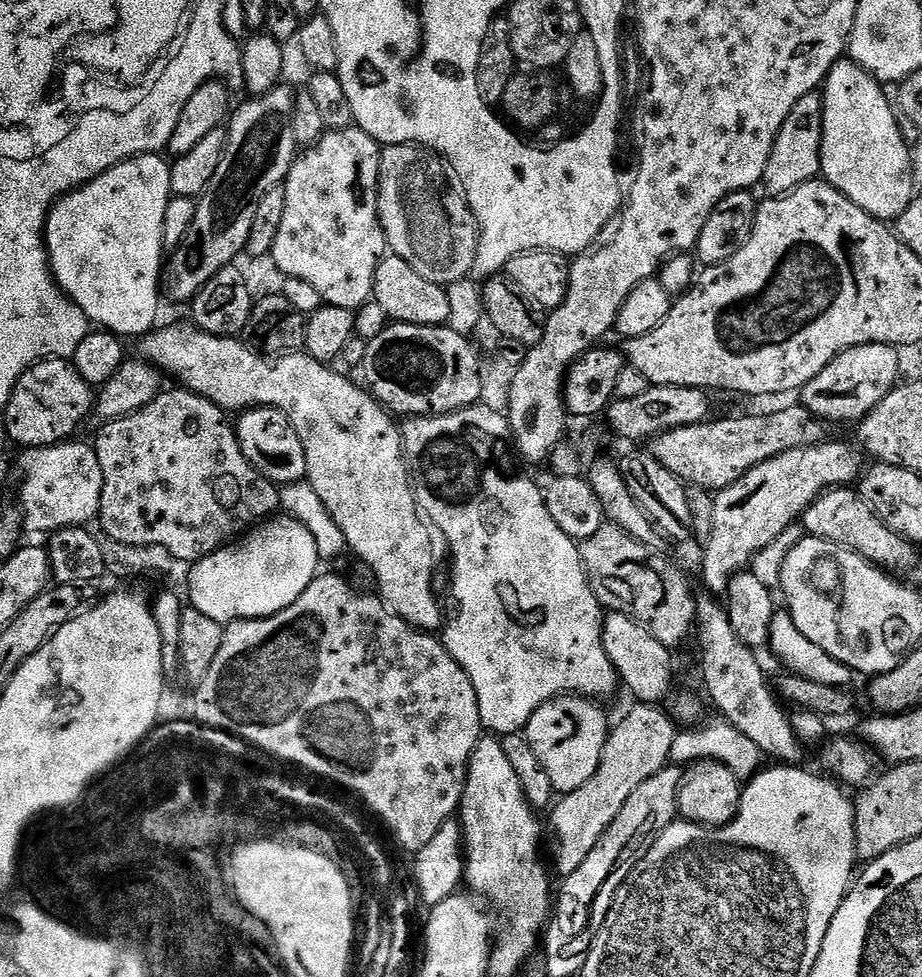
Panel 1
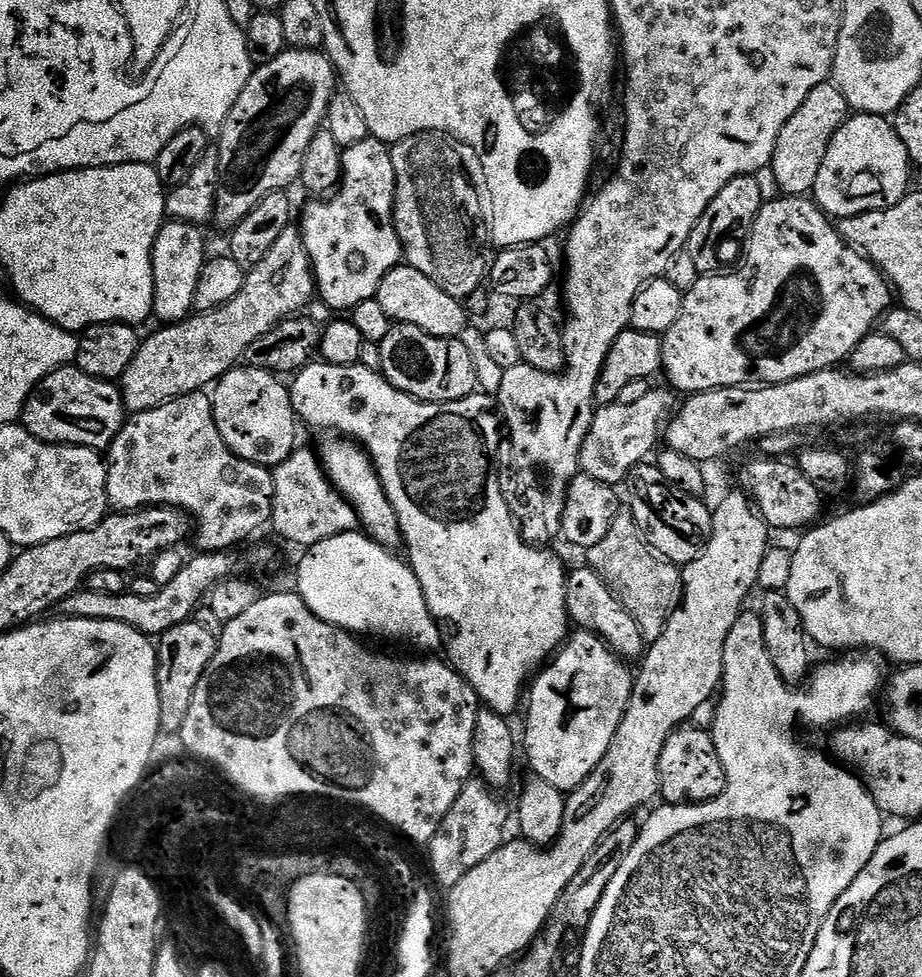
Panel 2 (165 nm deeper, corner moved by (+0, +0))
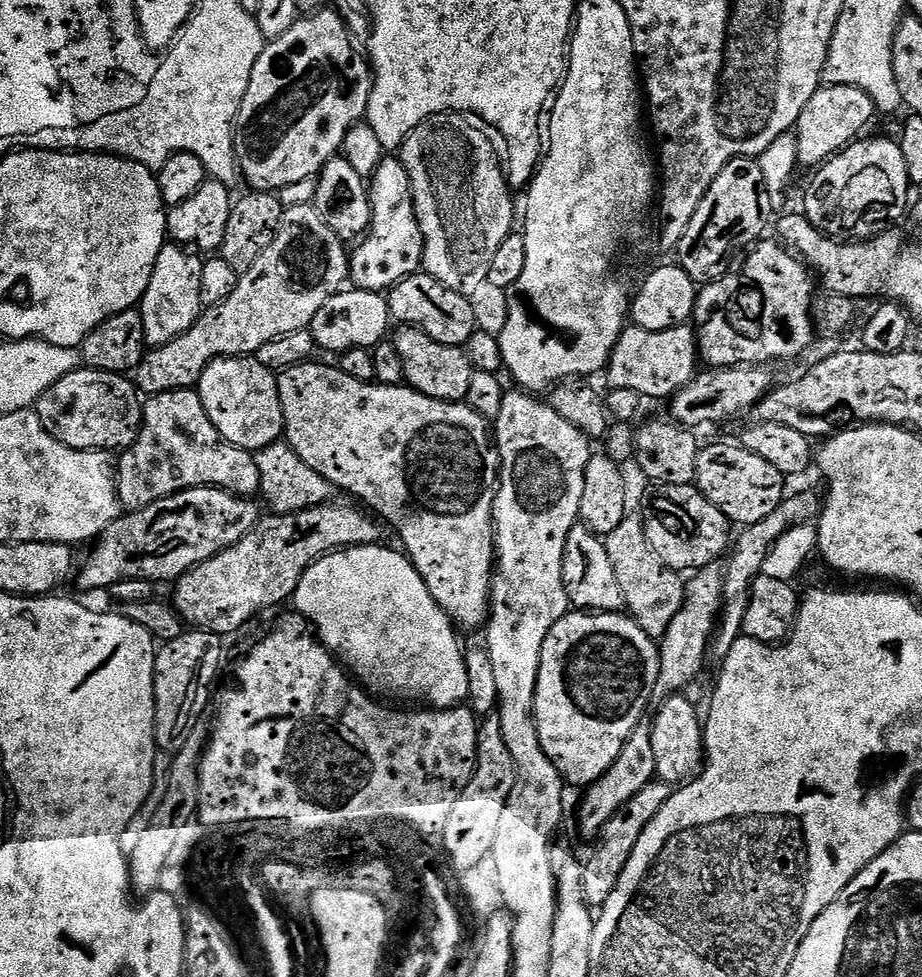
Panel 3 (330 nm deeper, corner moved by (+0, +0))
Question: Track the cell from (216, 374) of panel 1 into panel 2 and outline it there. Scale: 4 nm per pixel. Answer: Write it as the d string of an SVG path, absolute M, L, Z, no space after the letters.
M328 438L328 441L318 448L318 455L324 472L328 475L328 481L348 499L350 506L358 514L360 528L382 547L389 550L399 549L402 537L398 514L394 514L394 506L390 506L390 498L384 493L380 475L372 465L372 457L363 448L344 438Z

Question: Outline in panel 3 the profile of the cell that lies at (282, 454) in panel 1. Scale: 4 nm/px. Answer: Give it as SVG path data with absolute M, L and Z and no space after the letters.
M251 356L218 358L202 370L198 391L210 422L228 443L250 453L261 452L284 436L278 376Z

